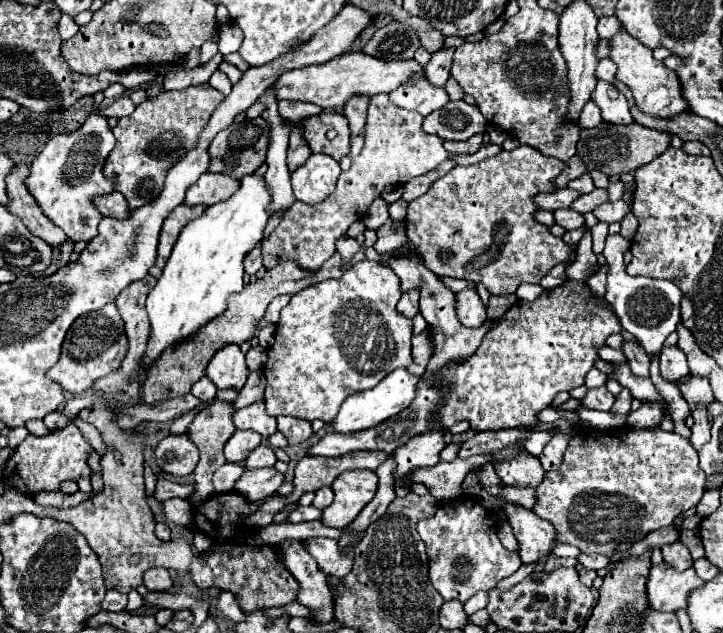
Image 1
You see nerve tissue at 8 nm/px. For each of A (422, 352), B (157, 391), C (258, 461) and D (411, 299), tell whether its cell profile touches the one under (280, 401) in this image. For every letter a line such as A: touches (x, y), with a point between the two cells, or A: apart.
A: touches (411, 352)
B: touches (310, 285)
C: apart
D: touches (399, 310)

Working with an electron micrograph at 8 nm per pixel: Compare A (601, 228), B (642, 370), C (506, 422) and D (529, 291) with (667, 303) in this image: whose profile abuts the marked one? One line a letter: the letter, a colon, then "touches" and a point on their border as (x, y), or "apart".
A: touches (604, 243)
B: touches (644, 349)
C: touches (614, 312)
D: apart

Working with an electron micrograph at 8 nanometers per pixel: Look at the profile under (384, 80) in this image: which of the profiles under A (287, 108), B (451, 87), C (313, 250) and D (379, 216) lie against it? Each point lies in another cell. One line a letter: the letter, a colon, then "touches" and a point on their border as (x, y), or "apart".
A: touches (302, 101)
B: apart
C: touches (378, 93)
D: apart

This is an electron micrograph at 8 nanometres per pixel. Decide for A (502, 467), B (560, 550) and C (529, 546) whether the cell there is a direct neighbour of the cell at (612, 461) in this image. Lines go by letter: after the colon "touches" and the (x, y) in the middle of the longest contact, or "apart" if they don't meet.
A: touches (541, 480)
B: touches (571, 544)
C: touches (548, 522)

